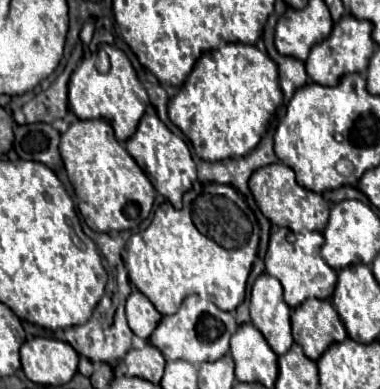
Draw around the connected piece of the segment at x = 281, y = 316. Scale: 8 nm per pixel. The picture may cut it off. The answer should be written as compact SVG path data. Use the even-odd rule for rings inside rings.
M263 273L257 277L253 291L251 291L251 321L253 325L263 333L269 347L283 355L293 345L291 337L291 321L289 321L289 305L283 299L283 287L281 283L269 275Z

